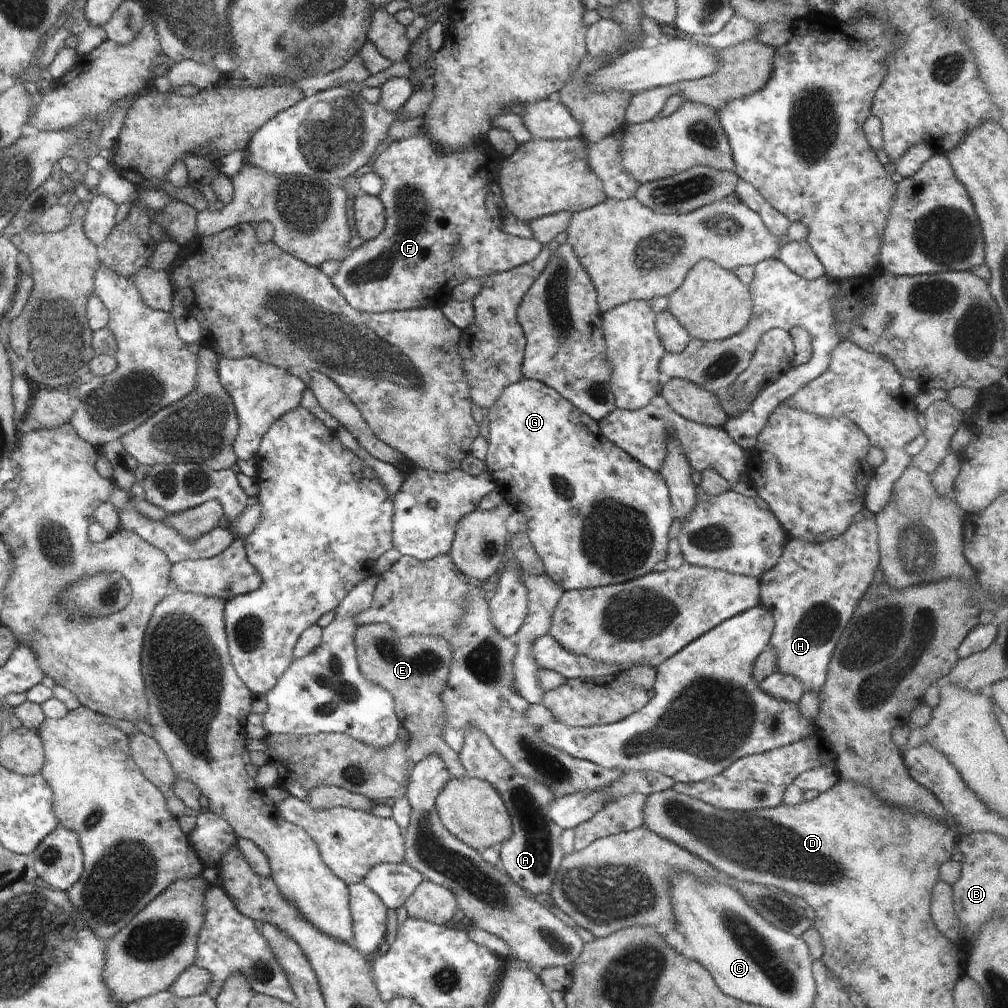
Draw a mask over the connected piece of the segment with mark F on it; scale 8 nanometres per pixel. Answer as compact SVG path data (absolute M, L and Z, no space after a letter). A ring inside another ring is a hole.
M420 126L419 135L408 139L397 139L388 141L382 150L375 156L376 160L373 165L373 170L385 182L378 198L382 201L386 211L386 224L384 230L375 238L369 241L364 241L361 246L352 251L347 258L340 264L338 271L331 277L332 284L336 290L346 299L352 308L359 311L369 313L381 313L388 311L405 311L410 309L427 309L434 307L441 308L445 302L450 299L450 293L455 286L462 284L467 278L482 277L485 278L489 274L504 272L510 270L519 264L524 264L533 261L541 251L543 244L540 244L535 238L527 239L525 237L517 237L509 233L503 232L497 228L496 224L491 220L487 213L485 203L486 195L490 194L490 185L497 180L497 170L501 165L504 157L501 157L486 140L479 139L475 142L475 146L467 151L455 151L452 155L445 153L441 154L439 149L436 149L431 144L431 139L427 137L427 131ZM452 244L458 244L462 250L458 252L450 252L449 248Z

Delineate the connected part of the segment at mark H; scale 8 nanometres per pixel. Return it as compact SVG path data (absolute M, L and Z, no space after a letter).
M862 517L856 519L855 522L848 527L848 530L844 531L844 534L823 543L805 543L795 537L789 537L778 564L773 566L770 570L768 570L768 572L764 572L764 574L762 574L759 578L761 605L773 614L775 620L774 632L769 640L769 645L775 650L775 657L777 658L775 670L780 671L785 675L792 675L793 677L796 677L804 685L805 692L814 691L815 693L818 693L822 688L822 685L827 679L827 670L830 658L832 658L834 649L838 646L838 641L840 640L842 631L846 628L848 621L851 619L852 613L854 612L860 597L867 591L870 583L872 583L877 576L879 576L879 562L881 561L881 556L879 553L877 538L877 524L872 522L872 520Z

